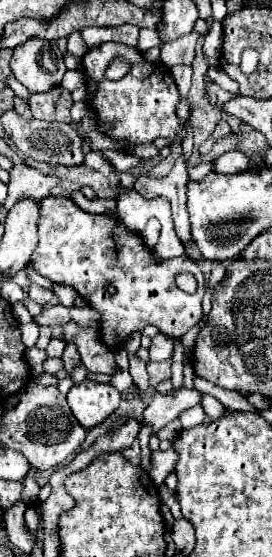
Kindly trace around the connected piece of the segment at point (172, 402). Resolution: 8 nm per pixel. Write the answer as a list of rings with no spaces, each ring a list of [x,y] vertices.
[[[179,389],[171,395],[155,393],[153,401],[143,411],[143,423],[153,429],[153,433],[159,433],[167,423],[177,419],[185,409],[191,405],[197,405],[201,401],[201,393],[195,389]]]

